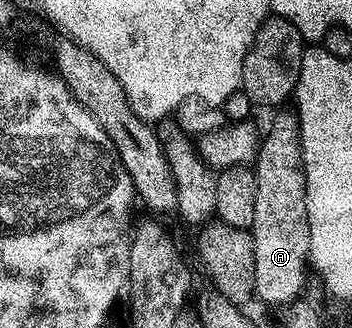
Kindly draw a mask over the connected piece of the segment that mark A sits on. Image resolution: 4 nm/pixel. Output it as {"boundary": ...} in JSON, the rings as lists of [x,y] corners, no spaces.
{"boundary":[[[293,112],[290,113],[282,113],[278,118],[275,119],[274,122],[270,125],[270,130],[265,130],[264,136],[261,138],[259,147],[258,147],[258,155],[256,160],[252,165],[254,174],[256,175],[256,179],[258,180],[258,190],[256,191],[256,219],[254,220],[253,234],[254,234],[254,250],[256,251],[256,287],[254,288],[254,292],[256,294],[257,300],[260,302],[263,301],[266,305],[285,305],[285,307],[290,307],[293,305],[297,299],[303,296],[304,291],[302,288],[306,285],[306,265],[308,269],[308,262],[310,261],[310,224],[308,223],[308,207],[306,206],[306,166],[302,164],[302,136],[298,134],[298,119],[297,116]]]}

